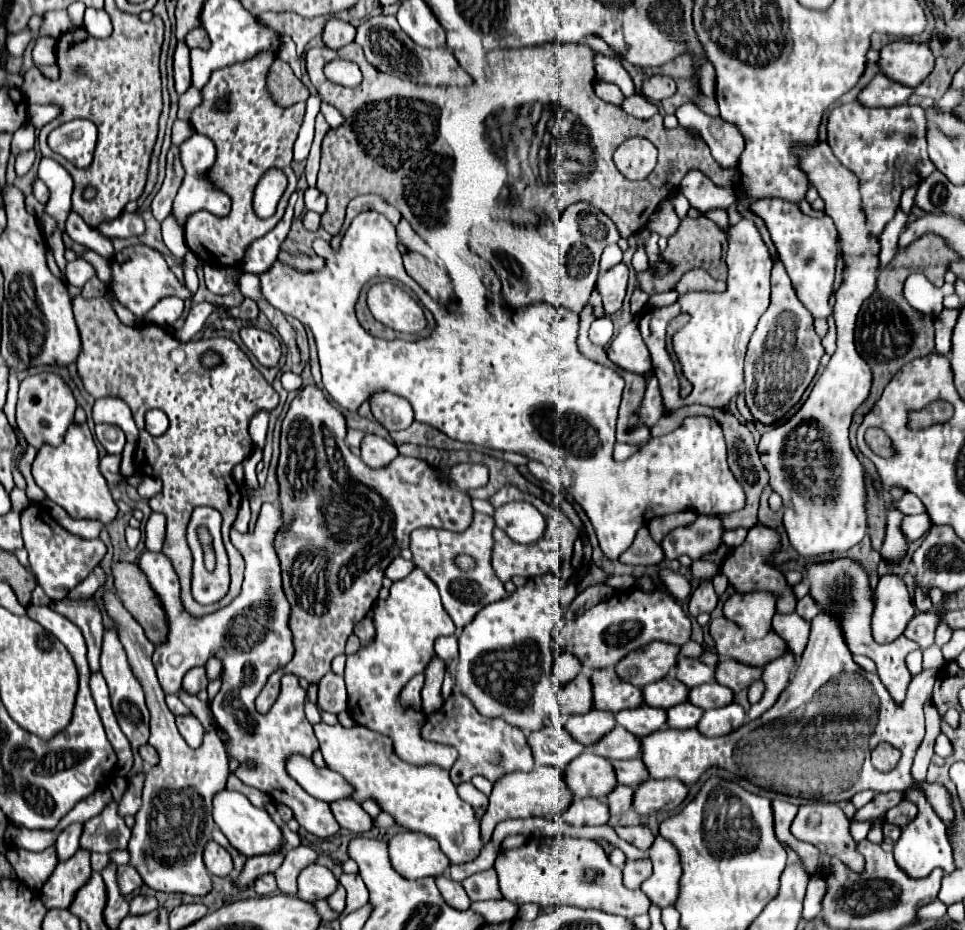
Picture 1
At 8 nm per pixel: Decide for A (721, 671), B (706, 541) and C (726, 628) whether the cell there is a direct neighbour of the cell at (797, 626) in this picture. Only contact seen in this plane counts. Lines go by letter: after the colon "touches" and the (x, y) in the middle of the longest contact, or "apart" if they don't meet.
A: apart
B: apart
C: touches (780, 638)

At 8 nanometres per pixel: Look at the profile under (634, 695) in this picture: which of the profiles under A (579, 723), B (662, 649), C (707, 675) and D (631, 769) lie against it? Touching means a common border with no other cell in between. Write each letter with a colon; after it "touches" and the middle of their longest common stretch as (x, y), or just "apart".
A: touches (604, 710)
B: touches (625, 680)
C: apart
D: apart

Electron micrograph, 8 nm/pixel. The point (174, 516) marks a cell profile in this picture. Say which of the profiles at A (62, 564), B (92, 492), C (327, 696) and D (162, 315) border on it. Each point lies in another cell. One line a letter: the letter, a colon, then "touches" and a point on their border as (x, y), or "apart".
A: apart
B: apart
C: apart
D: touches (157, 325)

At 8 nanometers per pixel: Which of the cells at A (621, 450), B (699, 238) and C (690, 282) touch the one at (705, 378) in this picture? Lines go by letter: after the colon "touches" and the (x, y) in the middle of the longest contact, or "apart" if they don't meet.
A: apart
B: touches (726, 256)
C: touches (706, 290)

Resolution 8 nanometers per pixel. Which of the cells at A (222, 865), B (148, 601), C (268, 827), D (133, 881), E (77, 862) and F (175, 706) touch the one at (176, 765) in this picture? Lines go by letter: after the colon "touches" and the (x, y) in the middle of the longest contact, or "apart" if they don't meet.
A: touches (203, 860)
B: touches (134, 618)
C: touches (212, 805)
D: touches (138, 872)
E: apart
F: touches (168, 707)

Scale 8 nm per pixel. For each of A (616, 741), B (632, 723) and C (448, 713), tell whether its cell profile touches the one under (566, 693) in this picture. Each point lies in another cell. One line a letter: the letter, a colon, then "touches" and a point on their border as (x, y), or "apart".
A: apart
B: apart
C: apart

